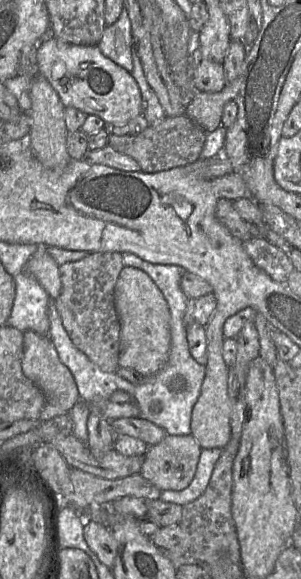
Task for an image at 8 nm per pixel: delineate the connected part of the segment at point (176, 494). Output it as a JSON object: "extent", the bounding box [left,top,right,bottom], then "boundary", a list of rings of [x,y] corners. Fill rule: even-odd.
{"extent":[159,447,223,506],"boundary":[[[219,447],[203,448],[196,473],[191,483],[186,488],[179,491],[163,491],[159,498],[162,501],[176,503],[181,506],[197,499],[208,486],[215,464],[220,458],[222,451],[223,448]]]}

